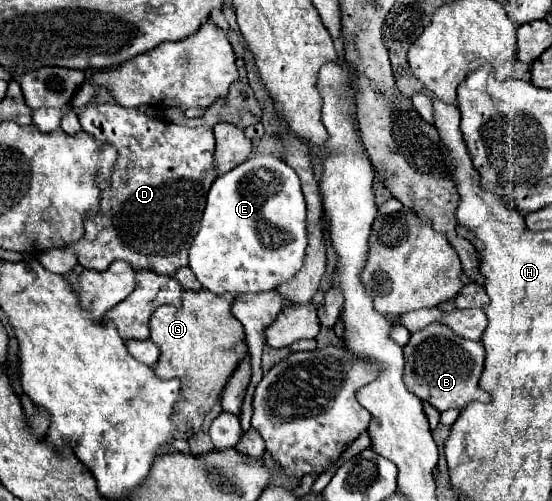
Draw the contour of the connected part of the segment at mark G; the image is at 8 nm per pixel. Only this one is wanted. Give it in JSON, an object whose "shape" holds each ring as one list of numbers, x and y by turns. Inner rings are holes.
{"shape":[[184,289,182,307,162,305,150,317,150,339,160,347,160,359,154,367,154,373,162,379,182,379,180,421,176,421,176,425,180,425,180,439,188,439,200,431,202,419,214,407,240,361,248,355,242,325,230,313,232,303,232,293,212,295,208,289]]}

